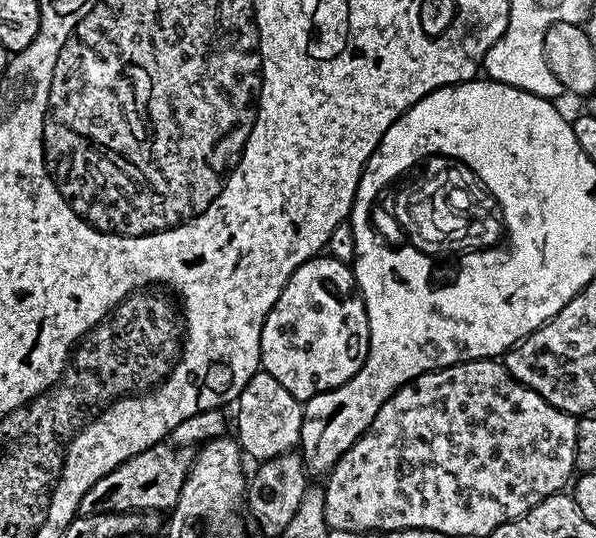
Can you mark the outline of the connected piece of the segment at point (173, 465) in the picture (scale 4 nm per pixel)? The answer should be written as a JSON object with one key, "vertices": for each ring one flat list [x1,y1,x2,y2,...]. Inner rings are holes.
{"vertices":[[173,443,150,445,144,451,132,455,124,463,117,465,108,475,104,475,92,487,84,499,80,499,79,513,133,513,135,511,169,511,180,499,187,475,190,474,192,453,189,448]]}

